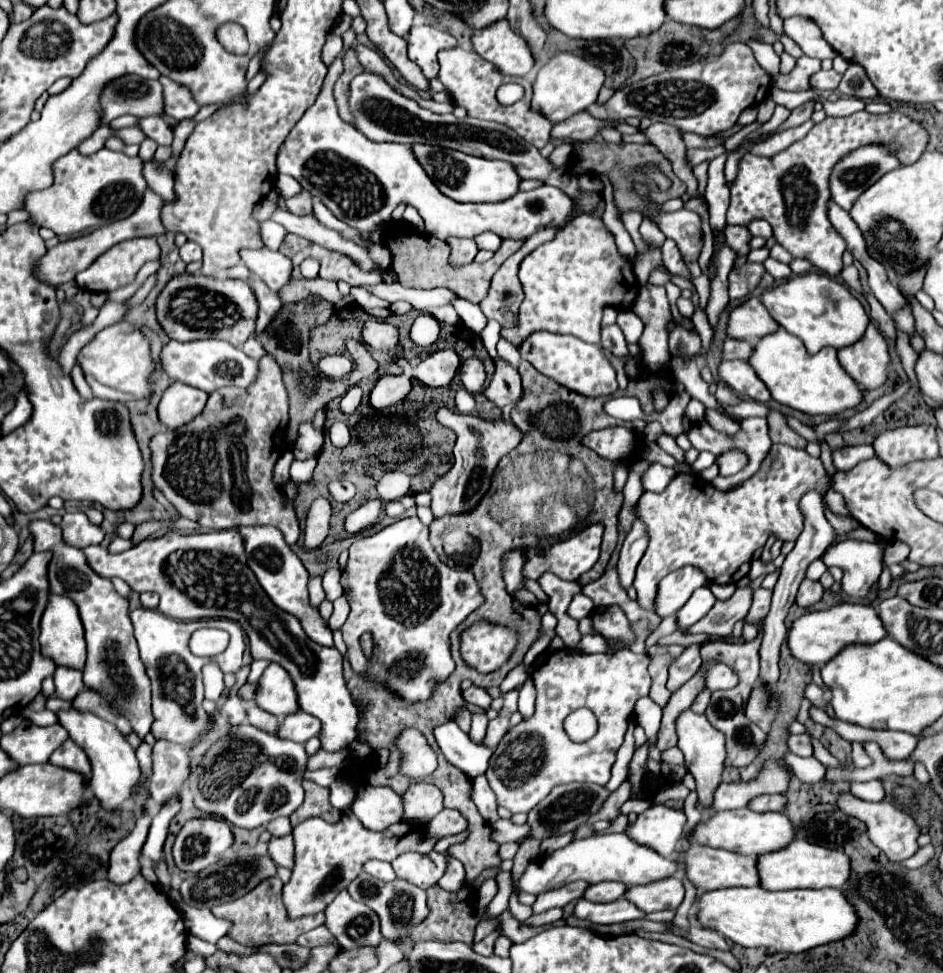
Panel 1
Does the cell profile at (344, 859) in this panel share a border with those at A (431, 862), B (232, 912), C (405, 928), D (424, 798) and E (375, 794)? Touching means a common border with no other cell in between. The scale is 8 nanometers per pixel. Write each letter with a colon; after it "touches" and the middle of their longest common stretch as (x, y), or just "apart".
A: touches (411, 851)
B: touches (289, 913)
C: touches (353, 880)
D: touches (412, 823)
E: touches (367, 828)

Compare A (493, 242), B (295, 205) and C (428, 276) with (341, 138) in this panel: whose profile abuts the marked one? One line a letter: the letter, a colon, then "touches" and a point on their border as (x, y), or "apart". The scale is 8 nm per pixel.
A: touches (488, 230)
B: touches (308, 192)
C: touches (513, 239)

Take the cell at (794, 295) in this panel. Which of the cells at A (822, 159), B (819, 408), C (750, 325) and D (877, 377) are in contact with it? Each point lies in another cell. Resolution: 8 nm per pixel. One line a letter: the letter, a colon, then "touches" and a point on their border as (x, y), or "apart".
A: touches (825, 274)
B: touches (804, 343)
C: touches (768, 312)
D: touches (855, 340)

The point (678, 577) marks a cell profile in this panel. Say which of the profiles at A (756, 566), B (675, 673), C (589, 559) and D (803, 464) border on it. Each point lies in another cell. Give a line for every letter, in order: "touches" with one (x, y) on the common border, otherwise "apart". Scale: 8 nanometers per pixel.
A: apart
B: apart
C: apart
D: touches (675, 570)

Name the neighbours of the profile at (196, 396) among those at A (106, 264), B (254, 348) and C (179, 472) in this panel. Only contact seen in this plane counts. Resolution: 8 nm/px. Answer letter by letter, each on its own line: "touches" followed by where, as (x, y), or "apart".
A: apart
B: apart
C: touches (191, 420)

